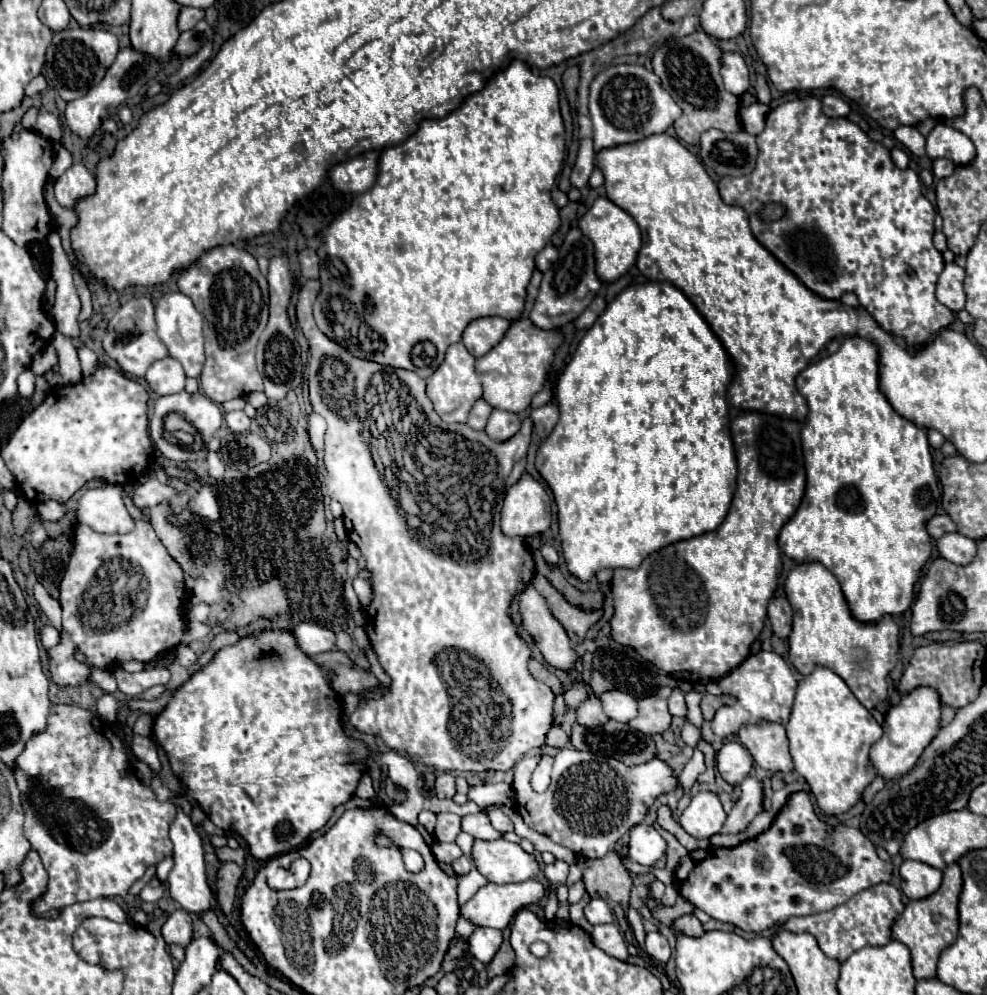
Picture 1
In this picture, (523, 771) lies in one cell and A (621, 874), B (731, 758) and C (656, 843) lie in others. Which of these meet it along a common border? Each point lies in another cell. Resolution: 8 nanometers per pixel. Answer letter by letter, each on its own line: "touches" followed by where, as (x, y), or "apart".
A: touches (594, 858)
B: apart
C: touches (633, 826)

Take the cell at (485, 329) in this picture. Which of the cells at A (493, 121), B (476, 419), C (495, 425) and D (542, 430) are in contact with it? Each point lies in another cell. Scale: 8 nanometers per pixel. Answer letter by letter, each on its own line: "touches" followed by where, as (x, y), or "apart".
A: touches (479, 318)
B: apart
C: apart
D: apart

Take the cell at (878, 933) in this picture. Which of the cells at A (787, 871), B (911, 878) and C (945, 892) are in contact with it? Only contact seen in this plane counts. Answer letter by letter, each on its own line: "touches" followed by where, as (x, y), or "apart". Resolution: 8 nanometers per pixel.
A: touches (837, 904)
B: touches (901, 892)
C: touches (896, 920)

